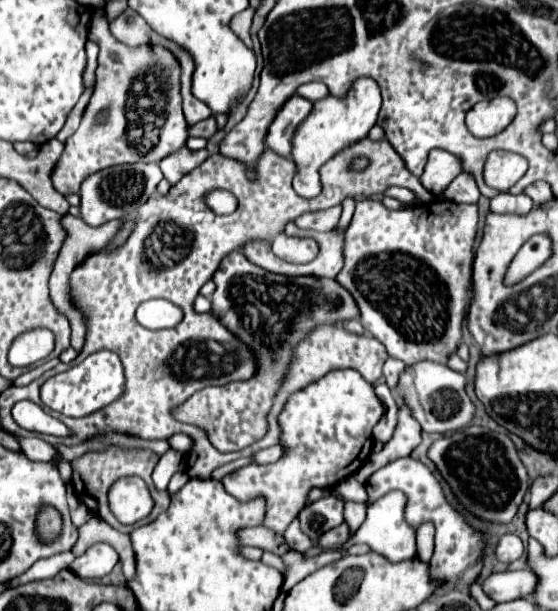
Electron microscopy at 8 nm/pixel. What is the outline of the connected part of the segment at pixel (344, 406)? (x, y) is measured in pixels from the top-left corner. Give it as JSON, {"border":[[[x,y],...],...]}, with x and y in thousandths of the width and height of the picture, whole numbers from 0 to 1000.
{"border":[[[591,607],[577,620],[523,643],[498,679],[509,745],[495,758],[448,758],[405,777],[401,797],[430,823],[473,813],[477,843],[470,859],[495,876],[509,876],[513,863],[548,827],[548,813],[563,797],[595,800],[606,787],[624,784],[656,758],[667,738],[667,702],[685,679],[688,666],[670,646],[670,633],[656,627],[642,607]]]}

